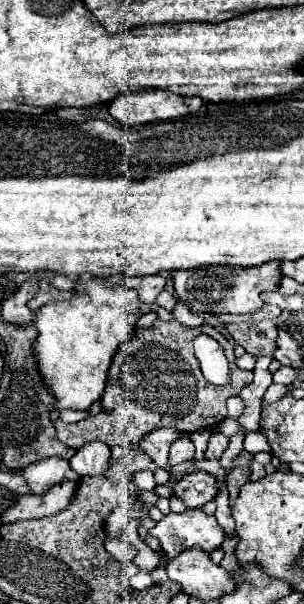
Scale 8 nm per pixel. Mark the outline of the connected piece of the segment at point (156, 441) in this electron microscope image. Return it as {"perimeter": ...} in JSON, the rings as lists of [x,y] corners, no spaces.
{"perimeter":[[[168,427],[156,429],[140,441],[140,449],[144,449],[158,467],[164,467],[168,461],[170,443],[176,441],[178,437],[184,437],[184,433],[180,433],[176,429],[168,429]]]}

